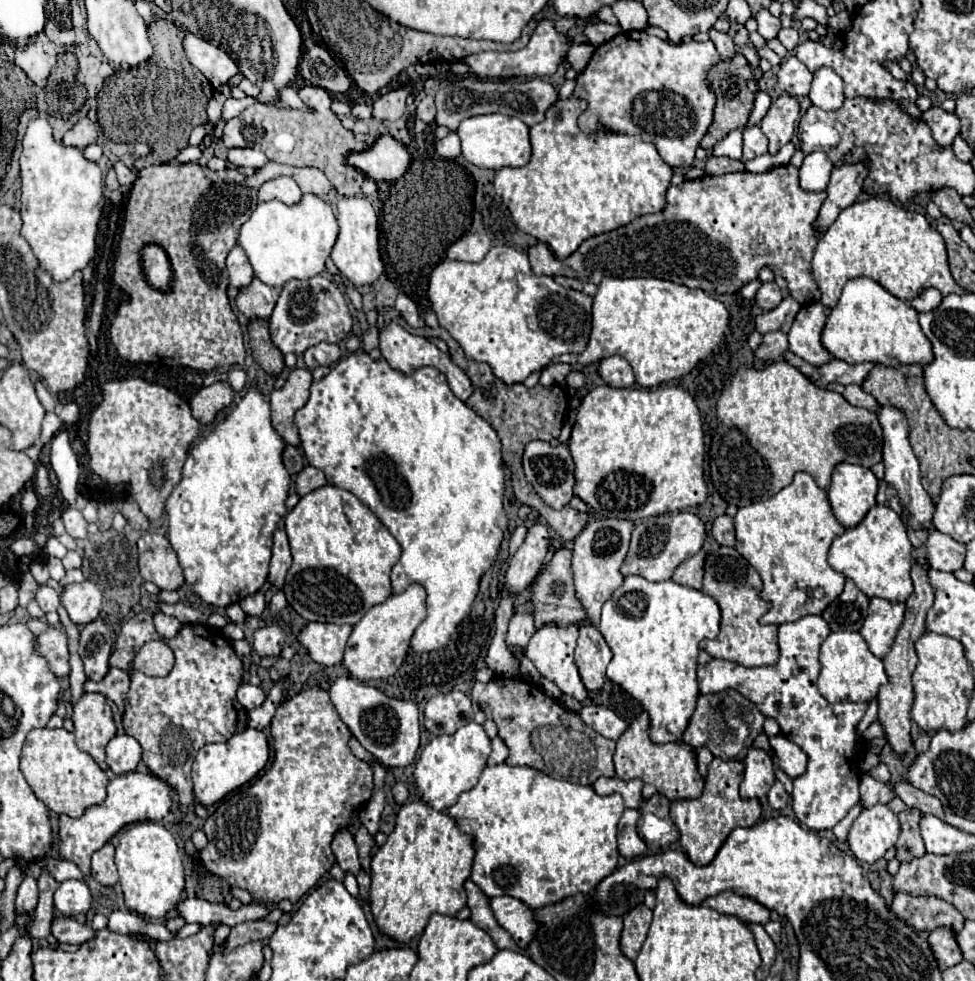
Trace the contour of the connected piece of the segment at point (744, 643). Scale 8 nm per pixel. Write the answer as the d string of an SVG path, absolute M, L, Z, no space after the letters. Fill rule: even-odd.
M720 546L704 560L704 586L702 592L712 596L722 612L720 634L714 640L702 640L700 648L712 658L730 660L748 668L770 666L778 660L778 626L760 626L760 616L770 610L770 602L760 596L762 580L748 560L736 548Z

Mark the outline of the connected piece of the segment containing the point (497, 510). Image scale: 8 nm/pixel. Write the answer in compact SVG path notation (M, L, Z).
M362 350L348 354L346 358L338 360L330 374L324 376L322 380L314 380L312 388L310 388L310 398L308 402L296 412L294 416L294 424L298 428L300 434L300 448L308 460L308 464L320 468L326 474L326 480L332 486L338 486L342 490L352 492L356 498L360 498L362 504L366 504L376 518L382 522L384 528L388 528L388 532L398 540L398 544L402 546L402 556L398 560L398 564L392 568L392 594L404 592L410 584L420 584L426 594L428 594L428 618L424 618L424 622L416 628L412 640L410 640L410 652L412 654L420 654L420 652L432 652L438 648L444 648L456 626L468 616L472 602L478 594L478 582L484 576L484 572L494 564L502 538L504 538L504 530L508 528L508 518L506 512L502 508L502 496L504 496L504 466L502 466L502 456L500 456L500 440L496 436L496 432L492 430L492 426L480 418L474 410L470 410L462 400L458 400L452 390L448 388L448 382L444 378L444 374L436 368L420 368L414 374L406 376L398 370L392 370L388 366L388 362L382 360L372 360L368 354L364 354Z

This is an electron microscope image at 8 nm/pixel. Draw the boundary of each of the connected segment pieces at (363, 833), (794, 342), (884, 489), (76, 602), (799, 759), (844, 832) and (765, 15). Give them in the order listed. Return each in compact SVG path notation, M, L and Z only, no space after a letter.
M360 824L360 828L356 830L354 838L356 838L356 844L358 844L358 854L360 854L362 868L364 868L366 872L370 872L370 848L372 848L372 844L374 844L374 836L370 836L368 830L366 830L366 826Z
M814 302L802 306L788 332L788 350L812 366L832 362L832 356L822 344L822 330L826 328L830 312Z
M880 482L880 488L878 488L878 504L884 504L884 506L892 508L892 510L898 512L898 514L904 512L904 508L902 508L902 504L900 504L900 500L898 500L896 490L890 488L890 486L884 484L884 482Z
M88 580L80 584L68 584L62 590L60 600L74 624L94 622L102 610L102 592Z
M774 736L770 738L770 746L774 748L776 756L778 756L778 764L780 768L790 776L796 778L806 770L806 762L808 756L790 740L786 740L784 736Z
M860 804L854 806L854 808L849 811L848 815L838 824L836 824L836 826L834 826L832 832L838 841L844 842L847 840L848 832L854 820L860 815L861 811L862 806L860 806Z
M760 10L756 14L756 22L758 22L758 32L760 36L764 36L766 40L772 40L778 36L780 30L780 18L774 18L768 10Z

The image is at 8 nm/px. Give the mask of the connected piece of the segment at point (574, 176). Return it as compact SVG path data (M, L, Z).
M574 96L568 100L558 100L546 112L546 120L530 128L532 160L522 168L500 168L494 178L494 188L498 188L514 224L538 242L552 246L552 254L558 260L566 260L584 240L592 236L626 226L638 216L662 212L666 206L664 192L668 190L672 178L672 168L660 158L656 146L642 142L640 136L612 132L596 132L586 136L576 124L584 108L586 102L576 100Z

